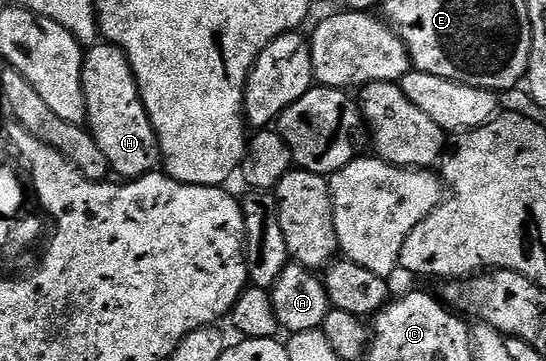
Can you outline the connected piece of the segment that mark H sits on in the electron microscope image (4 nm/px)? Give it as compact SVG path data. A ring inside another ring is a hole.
M104 40L96 46L90 46L83 54L83 96L87 100L87 129L93 135L95 144L99 144L99 152L107 156L109 169L114 175L125 180L141 178L144 174L152 174L158 169L161 148L157 144L157 133L147 116L147 108L141 99L141 90L129 66L127 56L118 46Z

